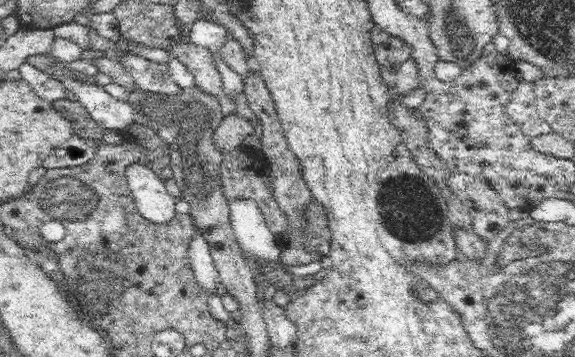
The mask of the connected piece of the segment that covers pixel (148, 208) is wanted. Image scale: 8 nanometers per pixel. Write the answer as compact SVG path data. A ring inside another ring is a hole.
M134 163L126 168L126 178L136 209L147 220L163 224L175 215L175 201L163 181L149 168Z

